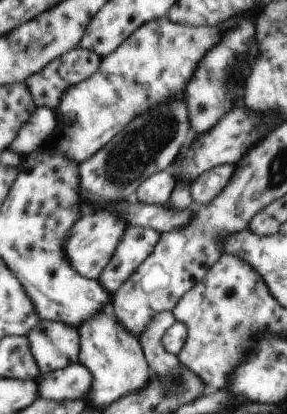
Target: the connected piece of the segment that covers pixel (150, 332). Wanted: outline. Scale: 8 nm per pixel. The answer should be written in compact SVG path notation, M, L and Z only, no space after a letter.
M172 311L156 313L138 336L152 374L169 373L180 364L179 358L175 354L168 352L162 342L164 333L175 322L175 316Z

